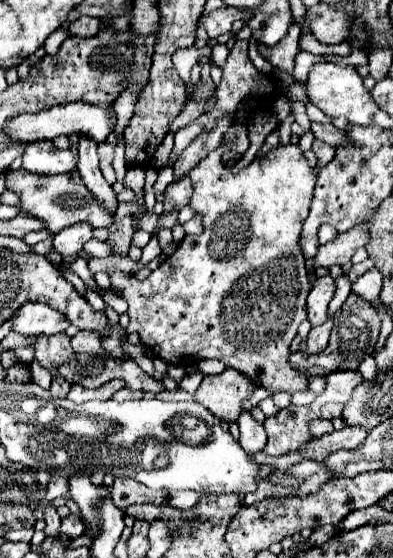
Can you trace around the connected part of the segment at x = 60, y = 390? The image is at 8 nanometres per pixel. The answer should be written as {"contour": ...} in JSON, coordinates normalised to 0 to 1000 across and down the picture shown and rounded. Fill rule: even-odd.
{"contour":[[[137,667],[132,674],[137,674],[137,677],[132,677],[132,692],[127,692],[132,710],[142,710],[142,713],[168,713],[168,706],[173,706],[173,699],[178,699],[178,688],[173,688],[168,681],[153,681],[153,674],[142,674],[142,667]]]}

